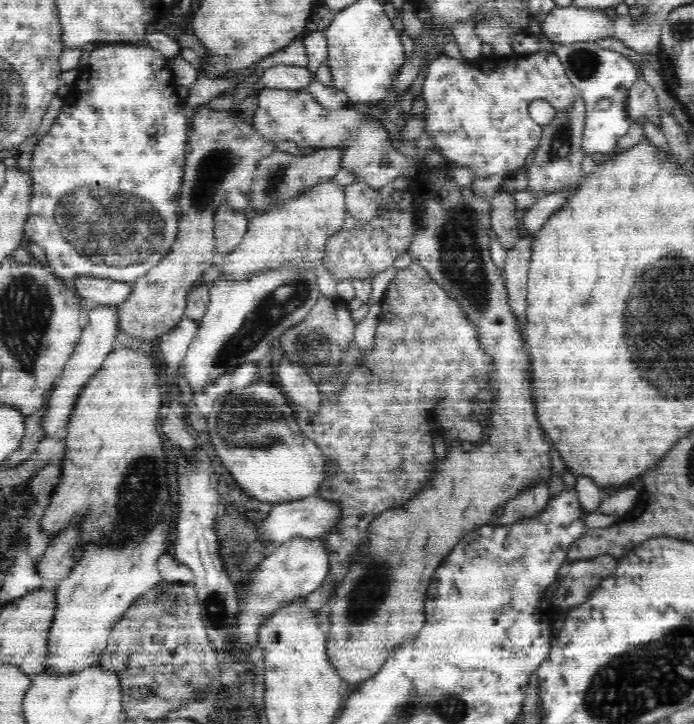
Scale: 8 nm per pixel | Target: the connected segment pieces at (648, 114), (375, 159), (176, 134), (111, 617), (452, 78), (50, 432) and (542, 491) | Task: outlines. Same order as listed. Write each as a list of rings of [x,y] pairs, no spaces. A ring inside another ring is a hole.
[[[638,77],[629,89],[626,106],[628,118],[634,118],[634,120],[648,118],[659,127],[661,121],[660,106],[654,88],[648,85],[642,77]]]
[[[266,89],[266,106],[258,106],[252,124],[255,132],[266,137],[271,144],[292,140],[299,148],[342,149],[342,167],[356,173],[352,180],[364,180],[375,189],[390,185],[404,174],[413,177],[422,172],[422,162],[414,161],[392,147],[388,127],[382,126],[380,120],[348,106],[341,110],[328,110],[307,92]]]
[[[109,43],[108,46],[102,46],[102,48],[96,48],[96,50],[89,51],[88,66],[81,67],[79,70],[79,75],[77,79],[72,84],[74,92],[70,93],[70,98],[68,102],[63,102],[62,111],[58,114],[55,119],[54,124],[50,126],[50,132],[42,138],[42,140],[37,142],[34,147],[32,161],[31,161],[31,182],[32,182],[32,196],[29,202],[29,217],[26,220],[25,226],[25,241],[32,241],[38,246],[42,246],[44,251],[46,251],[46,260],[48,268],[51,273],[54,274],[56,278],[59,278],[65,283],[71,283],[76,277],[94,277],[94,278],[110,278],[112,280],[117,280],[118,282],[135,282],[138,278],[142,278],[148,270],[152,270],[154,266],[164,259],[169,253],[174,244],[176,236],[178,236],[178,222],[179,222],[179,208],[177,201],[178,192],[180,191],[181,182],[183,179],[183,172],[185,169],[185,154],[187,145],[187,130],[188,130],[188,120],[186,120],[186,109],[184,100],[178,96],[177,90],[179,85],[176,84],[176,78],[172,78],[172,72],[168,68],[168,59],[162,55],[162,53],[150,46],[140,43]],[[128,68],[132,72],[132,76],[136,80],[128,80]]]
[[[162,522],[146,530],[146,534],[132,538],[126,546],[110,546],[105,540],[84,546],[70,574],[58,585],[57,605],[49,630],[46,671],[66,674],[67,671],[86,670],[97,663],[114,625],[138,597],[154,589],[162,580],[156,569],[159,556],[164,554],[162,528],[168,528],[168,522]]]
[[[538,51],[534,54],[512,54],[506,60],[496,60],[496,55],[480,56],[474,62],[462,63],[460,60],[441,54],[427,64],[425,77],[421,84],[421,95],[426,102],[424,112],[424,132],[432,137],[432,144],[447,160],[437,172],[445,174],[447,180],[452,180],[452,171],[455,166],[471,168],[477,178],[488,178],[498,174],[501,179],[510,179],[510,176],[530,163],[536,150],[542,126],[530,118],[528,106],[534,100],[546,100],[556,113],[570,111],[574,107],[580,91],[568,78],[559,56],[550,51]]]
[[[96,305],[92,307],[88,312],[88,320],[88,324],[82,329],[75,352],[70,356],[70,360],[63,368],[62,374],[52,387],[52,396],[48,398],[46,414],[44,414],[44,420],[42,420],[44,436],[56,437],[64,432],[80,391],[84,388],[86,382],[90,380],[90,377],[99,368],[102,368],[108,354],[118,349],[119,343],[116,339],[118,334],[118,309],[115,305]]]
[[[532,485],[516,497],[509,498],[502,516],[497,517],[498,524],[512,524],[518,519],[528,519],[544,512],[545,504],[550,500],[548,485]]]

